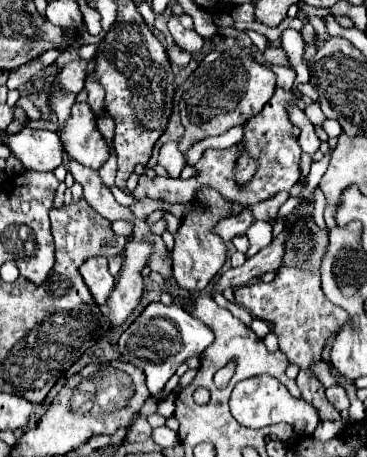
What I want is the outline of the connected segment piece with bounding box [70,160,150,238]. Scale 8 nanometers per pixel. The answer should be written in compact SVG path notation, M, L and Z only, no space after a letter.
M70 160L70 172L74 176L74 180L78 184L82 184L84 188L84 198L88 204L94 206L94 210L98 214L102 214L104 218L108 220L118 220L118 218L128 218L134 222L134 238L142 238L142 234L146 236L150 230L148 226L144 224L144 220L138 220L126 206L120 206L112 192L108 190L108 186L100 180L98 172L96 170L90 170L90 168L84 168L82 164L78 164L76 160Z

